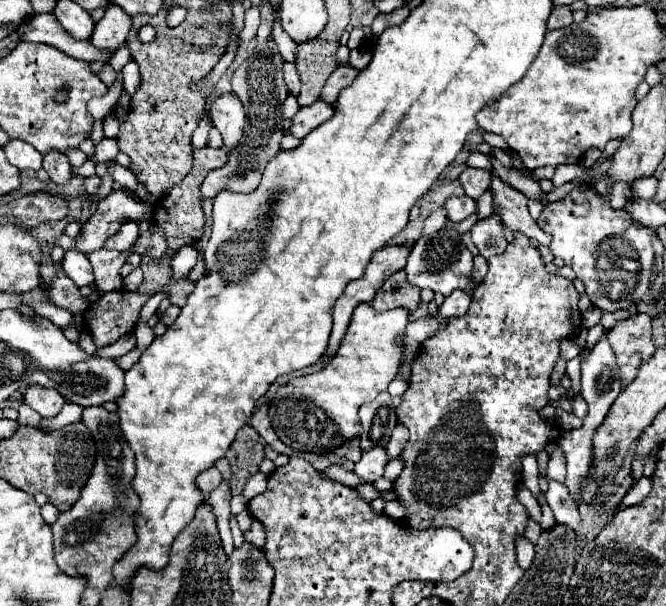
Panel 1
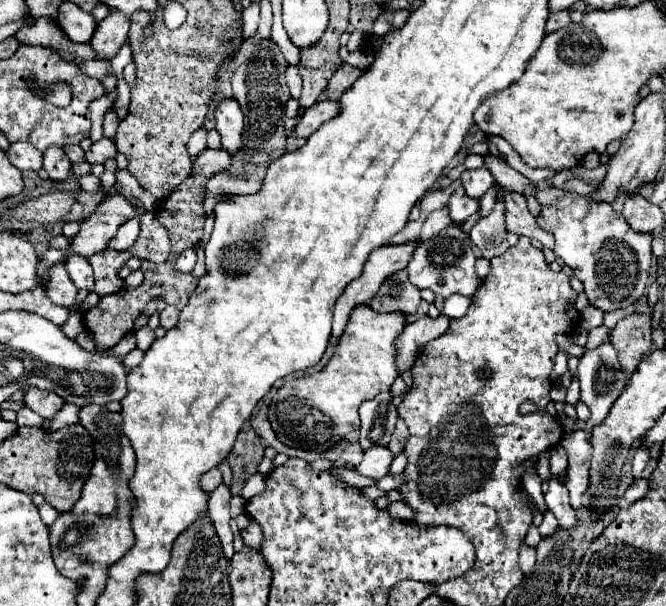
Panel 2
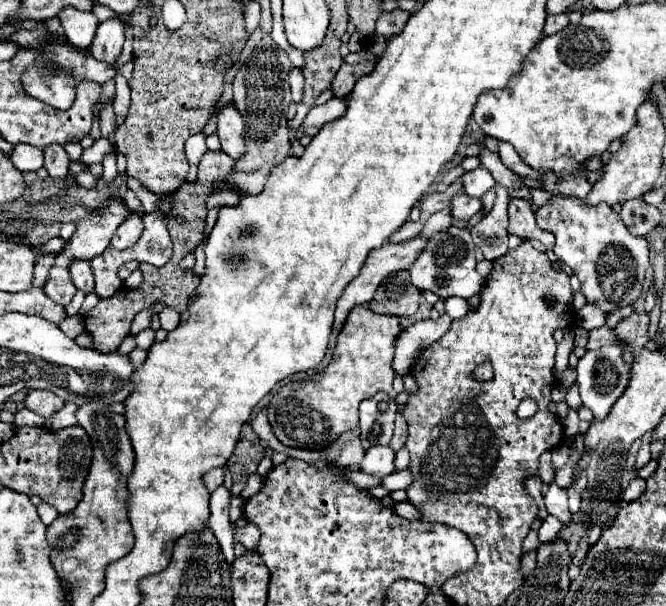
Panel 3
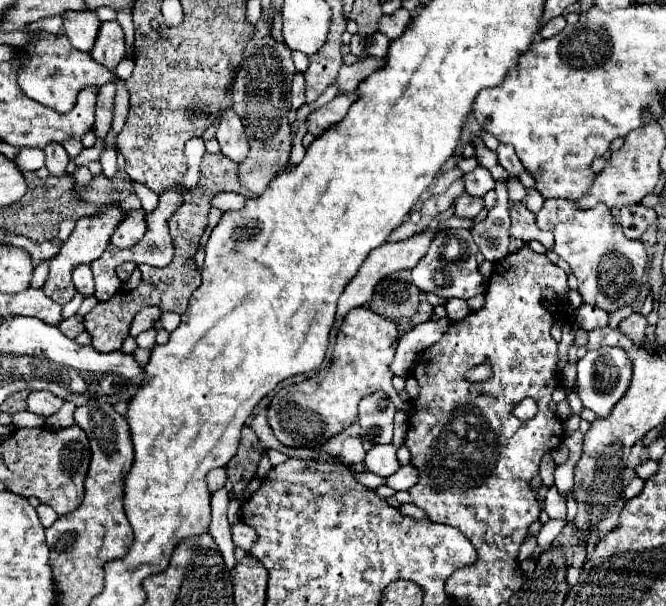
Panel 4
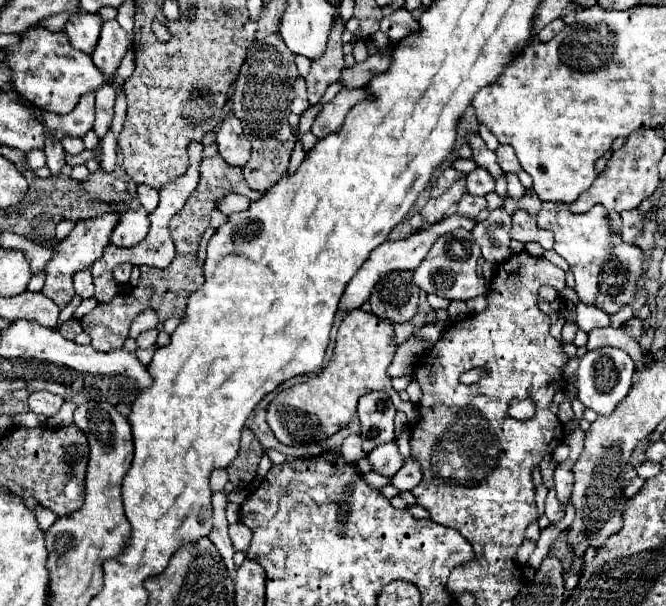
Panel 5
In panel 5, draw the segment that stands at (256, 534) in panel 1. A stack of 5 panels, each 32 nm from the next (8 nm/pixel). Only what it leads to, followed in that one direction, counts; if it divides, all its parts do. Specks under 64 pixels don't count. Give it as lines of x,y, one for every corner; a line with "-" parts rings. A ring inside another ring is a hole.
236,522
230,526
230,538
234,544
234,550
248,550
248,544
252,542
252,532
248,532
248,528
244,528
244,524

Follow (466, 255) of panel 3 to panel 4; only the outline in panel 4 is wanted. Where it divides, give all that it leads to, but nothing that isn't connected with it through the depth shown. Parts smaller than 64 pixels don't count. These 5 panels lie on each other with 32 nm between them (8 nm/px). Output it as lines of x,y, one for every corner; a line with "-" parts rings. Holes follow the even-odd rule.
464,228
446,230
432,240
428,252
410,270
412,284
416,284
422,292
434,292
440,298
464,298
464,300
468,300
476,294
484,294
484,290
486,290
484,286
488,282
478,272
476,252
478,252
478,246
474,244
470,230
464,230

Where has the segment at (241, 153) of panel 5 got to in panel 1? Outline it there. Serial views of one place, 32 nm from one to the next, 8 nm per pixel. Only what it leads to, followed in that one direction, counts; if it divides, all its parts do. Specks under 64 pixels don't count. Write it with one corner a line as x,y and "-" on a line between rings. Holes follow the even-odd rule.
232,92
220,94
210,104
210,116
214,126
222,134
224,148
234,148
242,138
244,124
246,124
246,112
244,112
244,106
240,104
240,98

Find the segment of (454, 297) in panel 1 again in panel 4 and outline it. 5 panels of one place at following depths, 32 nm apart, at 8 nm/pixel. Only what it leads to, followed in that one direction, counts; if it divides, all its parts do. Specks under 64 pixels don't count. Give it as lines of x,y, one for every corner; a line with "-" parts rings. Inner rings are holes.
456,298
456,300
446,302
446,312
448,312
450,320
462,320
470,310
468,310
468,304
464,300

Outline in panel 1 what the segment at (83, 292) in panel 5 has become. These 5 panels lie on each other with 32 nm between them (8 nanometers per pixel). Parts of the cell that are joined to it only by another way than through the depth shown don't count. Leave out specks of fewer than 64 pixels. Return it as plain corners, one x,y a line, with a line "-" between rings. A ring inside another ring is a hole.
68,250
64,254
64,260
62,260
62,268
64,272
74,280
76,286
86,286
94,280
92,276
92,266
88,262
88,258
82,254
82,252
76,252
76,250

